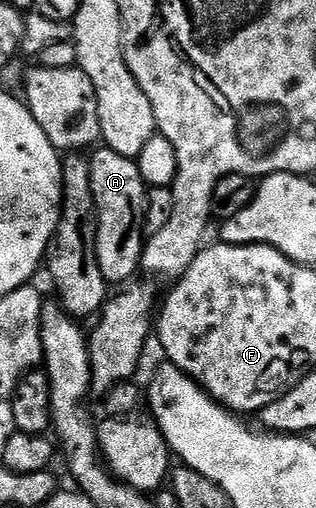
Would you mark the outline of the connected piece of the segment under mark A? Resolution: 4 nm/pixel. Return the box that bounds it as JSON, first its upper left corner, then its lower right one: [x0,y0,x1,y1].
[89,146,149,285]

